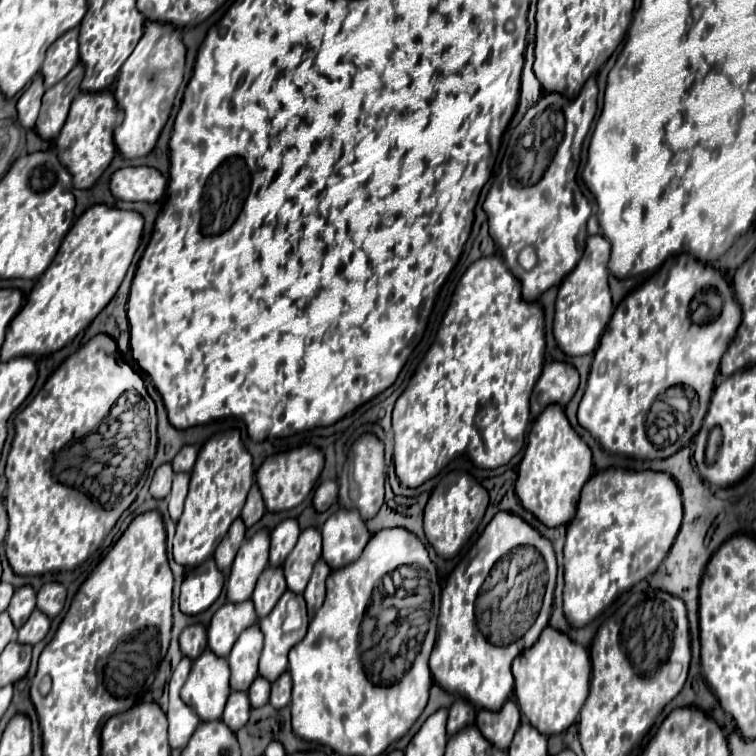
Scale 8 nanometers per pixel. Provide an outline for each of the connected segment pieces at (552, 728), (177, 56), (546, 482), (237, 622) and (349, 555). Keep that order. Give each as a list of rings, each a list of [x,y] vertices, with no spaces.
[[[545,627],[537,643],[517,655],[511,669],[515,677],[517,705],[537,731],[543,735],[557,735],[575,723],[587,699],[591,679],[589,651],[583,645],[571,641],[563,631]]]
[[[147,23],[141,41],[123,63],[115,85],[115,99],[125,117],[115,129],[115,145],[125,159],[145,157],[155,147],[157,137],[173,109],[177,89],[183,81],[185,53],[187,49],[181,41],[181,29],[173,27],[171,23]]]
[[[545,407],[529,431],[529,443],[519,465],[515,493],[523,507],[531,511],[547,527],[569,523],[575,515],[581,487],[593,471],[591,449],[569,425],[563,407]]]
[[[251,601],[225,603],[209,623],[209,649],[219,657],[227,657],[239,633],[253,623],[257,623],[257,615]]]
[[[339,509],[333,513],[321,527],[321,535],[323,559],[331,569],[341,569],[353,563],[371,537],[365,521],[353,509]]]

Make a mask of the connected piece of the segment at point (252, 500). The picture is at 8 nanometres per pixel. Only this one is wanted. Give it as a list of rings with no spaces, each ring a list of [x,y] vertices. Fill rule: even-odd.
[[[253,485],[251,491],[249,491],[249,495],[247,495],[247,503],[245,503],[243,511],[241,511],[241,519],[245,521],[247,527],[251,527],[253,523],[257,523],[263,517],[263,513],[265,513],[263,497],[259,493],[259,487]]]

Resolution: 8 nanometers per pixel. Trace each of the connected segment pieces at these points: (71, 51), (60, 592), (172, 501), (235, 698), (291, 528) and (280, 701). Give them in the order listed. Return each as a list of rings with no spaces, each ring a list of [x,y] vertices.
[[[77,27],[69,29],[47,49],[47,57],[45,57],[45,63],[41,69],[41,73],[45,77],[45,87],[53,87],[79,63],[77,35],[79,35]]]
[[[57,581],[45,583],[37,593],[37,609],[53,619],[63,609],[65,599],[67,599],[67,591],[61,583]]]
[[[177,473],[173,479],[173,489],[167,497],[169,513],[171,513],[173,521],[177,521],[183,513],[183,501],[187,497],[187,485],[189,485],[189,473]]]
[[[231,691],[221,719],[223,719],[223,723],[231,731],[237,731],[237,729],[241,729],[247,723],[249,711],[251,711],[251,705],[249,705],[247,693],[243,693],[243,691]]]
[[[285,519],[281,521],[273,531],[271,531],[271,553],[269,553],[269,565],[279,567],[291,553],[291,549],[297,543],[301,529],[295,519]]]
[[[283,673],[283,675],[271,685],[271,699],[269,699],[269,703],[271,703],[275,709],[281,709],[281,707],[285,707],[289,701],[291,701],[291,675],[289,675],[289,673]]]

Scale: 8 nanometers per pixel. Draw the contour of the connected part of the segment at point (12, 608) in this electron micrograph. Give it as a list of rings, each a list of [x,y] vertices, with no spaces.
[[[31,585],[19,587],[13,593],[13,599],[9,603],[9,615],[13,619],[13,625],[19,629],[31,615],[31,611],[35,609],[35,589]]]

